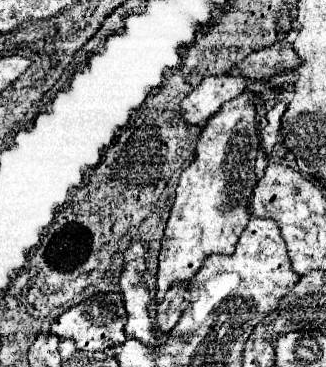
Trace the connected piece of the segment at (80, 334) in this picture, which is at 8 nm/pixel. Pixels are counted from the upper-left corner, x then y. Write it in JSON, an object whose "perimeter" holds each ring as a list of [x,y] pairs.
{"perimeter":[[[100,293],[100,295],[94,295],[86,301],[82,301],[76,307],[64,311],[52,323],[50,331],[54,335],[58,335],[60,339],[74,339],[74,343],[82,351],[104,351],[108,347],[114,347],[114,345],[120,345],[120,343],[126,341],[124,323],[126,323],[126,309],[124,309],[122,295],[118,295],[118,293]]]}

